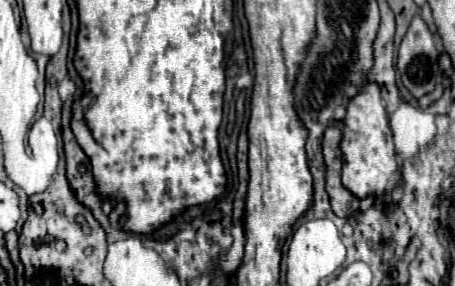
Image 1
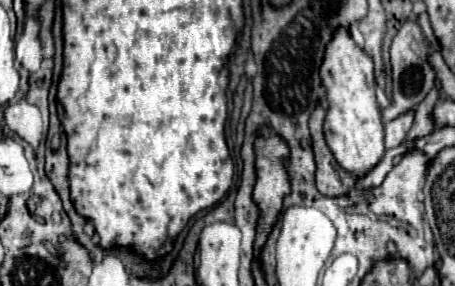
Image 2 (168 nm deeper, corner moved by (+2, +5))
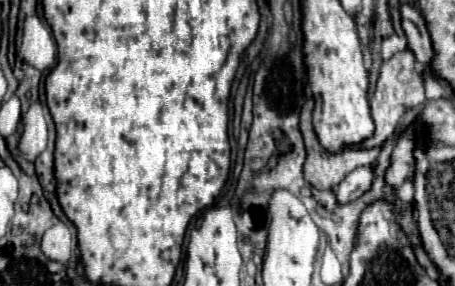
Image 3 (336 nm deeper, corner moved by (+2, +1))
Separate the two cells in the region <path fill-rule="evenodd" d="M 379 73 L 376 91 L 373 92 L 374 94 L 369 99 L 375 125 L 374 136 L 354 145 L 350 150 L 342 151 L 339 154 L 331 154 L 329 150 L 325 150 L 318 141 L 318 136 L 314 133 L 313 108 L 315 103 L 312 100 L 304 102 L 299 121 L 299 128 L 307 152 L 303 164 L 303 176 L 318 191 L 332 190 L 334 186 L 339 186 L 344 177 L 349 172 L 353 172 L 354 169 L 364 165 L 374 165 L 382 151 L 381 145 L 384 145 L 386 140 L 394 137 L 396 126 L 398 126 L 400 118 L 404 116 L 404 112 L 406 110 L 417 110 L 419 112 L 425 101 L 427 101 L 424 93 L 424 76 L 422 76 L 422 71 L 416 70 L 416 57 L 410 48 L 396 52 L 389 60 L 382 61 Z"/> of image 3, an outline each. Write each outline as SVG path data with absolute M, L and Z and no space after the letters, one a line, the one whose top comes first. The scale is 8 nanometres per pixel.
M410 48L396 52L389 60L382 61L379 73L376 91L373 92L374 94L369 99L375 125L374 136L354 145L352 150L369 149L384 145L386 140L394 137L396 126L398 126L400 118L404 116L404 112L406 110L417 110L419 112L425 101L427 101L424 93L424 76L422 76L422 71L416 70L416 57Z
M306 100L303 104L299 128L302 133L303 141L305 142L305 149L307 152L306 159L303 164L303 176L313 188L318 191L332 190L334 186L339 186L340 182L344 180L349 172L353 172L354 169L362 167L364 165L374 165L378 155L382 151L382 147L372 147L369 149L355 149L342 151L339 154L331 154L329 150L325 148L318 141L318 136L314 133L313 127L313 108L315 106L314 101Z

